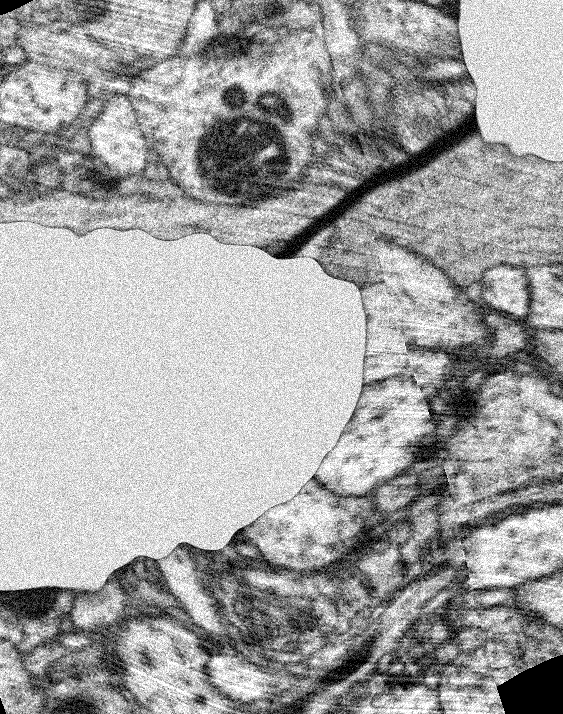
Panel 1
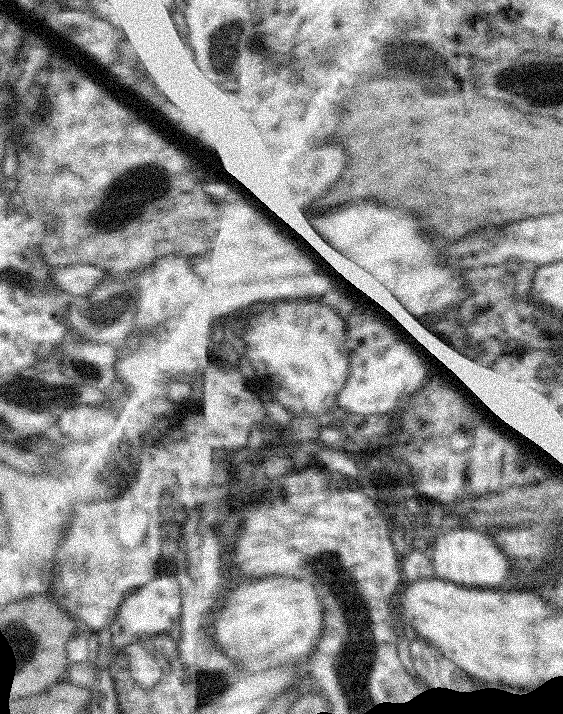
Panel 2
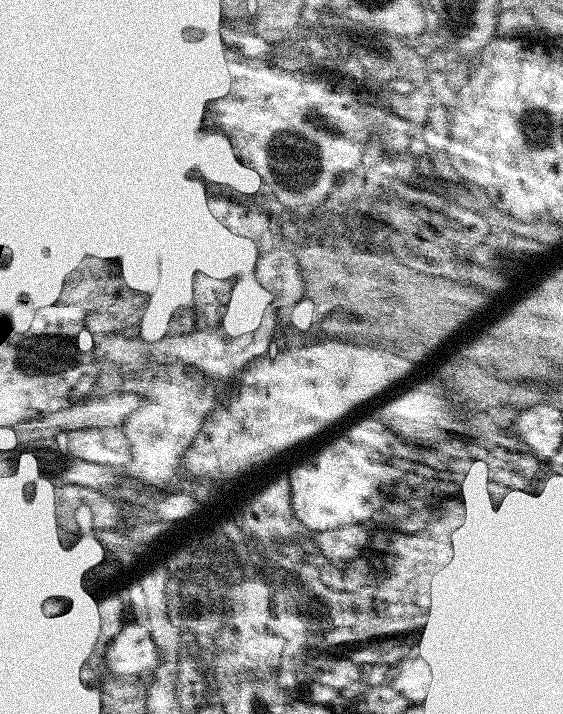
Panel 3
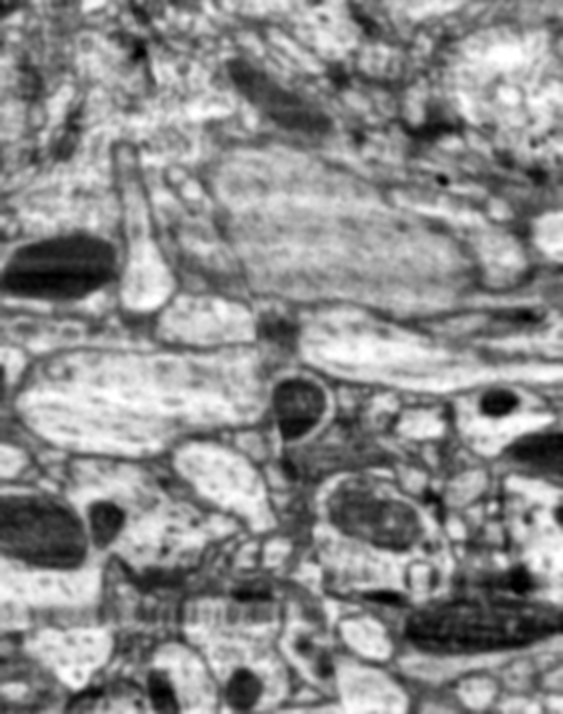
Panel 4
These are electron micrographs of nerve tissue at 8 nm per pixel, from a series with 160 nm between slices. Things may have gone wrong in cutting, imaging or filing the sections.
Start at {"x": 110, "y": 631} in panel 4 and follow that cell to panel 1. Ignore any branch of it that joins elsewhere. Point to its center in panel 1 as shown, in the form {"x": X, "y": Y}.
{"x": 236, "y": 675}

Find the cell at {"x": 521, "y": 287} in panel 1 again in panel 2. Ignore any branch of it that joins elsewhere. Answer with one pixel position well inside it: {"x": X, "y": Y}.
{"x": 559, "y": 284}

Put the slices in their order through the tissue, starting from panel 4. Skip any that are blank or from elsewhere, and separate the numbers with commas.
4, 2, 3, 1

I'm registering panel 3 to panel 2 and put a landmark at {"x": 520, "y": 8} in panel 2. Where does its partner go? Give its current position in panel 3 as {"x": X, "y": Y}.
{"x": 494, "y": 189}

